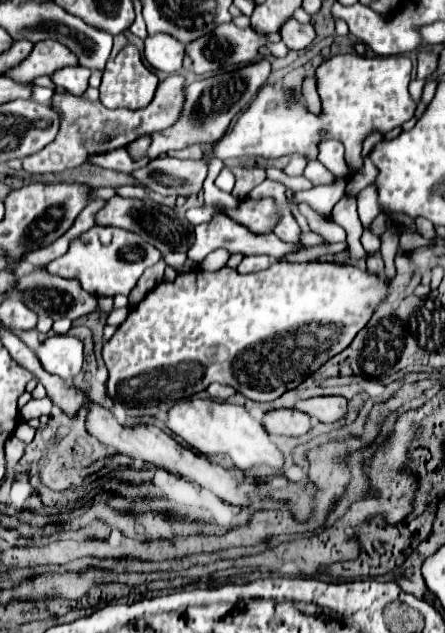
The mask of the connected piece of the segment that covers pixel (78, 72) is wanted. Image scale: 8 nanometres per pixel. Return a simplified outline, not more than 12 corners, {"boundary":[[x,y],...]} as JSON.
{"boundary":[[85,67],[61,69],[51,75],[73,95],[89,87],[91,71]]}

